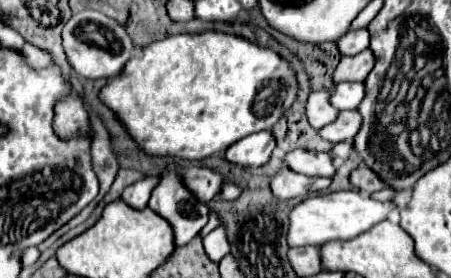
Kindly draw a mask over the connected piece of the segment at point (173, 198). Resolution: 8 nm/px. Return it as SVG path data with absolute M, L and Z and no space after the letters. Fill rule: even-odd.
M170 163L166 165L166 169L160 173L160 181L156 185L156 189L152 191L152 197L148 201L148 207L152 207L152 211L156 211L158 215L162 215L174 229L174 237L176 237L176 247L186 245L196 233L202 231L202 227L208 223L208 207L206 203L200 203L190 189L186 189L184 185L184 177L182 171Z

